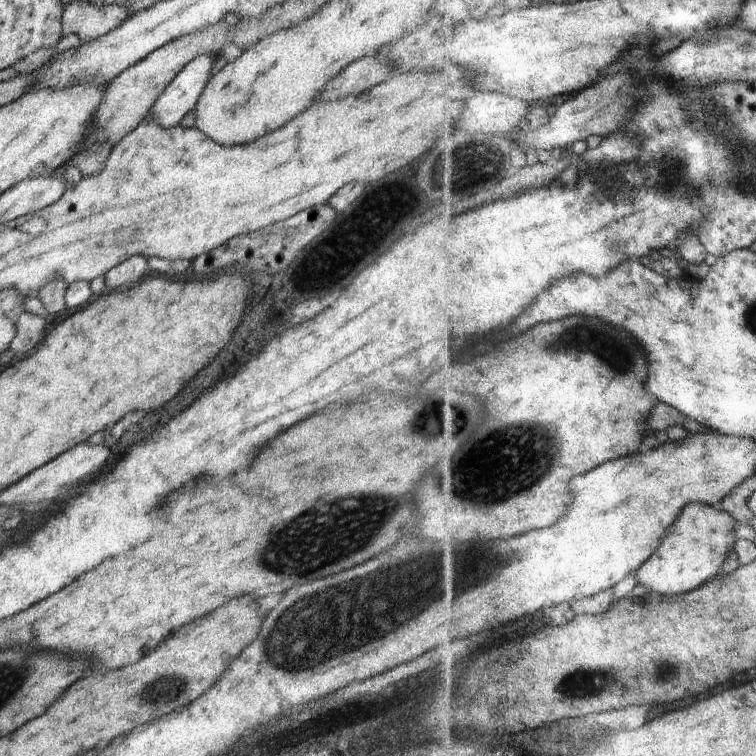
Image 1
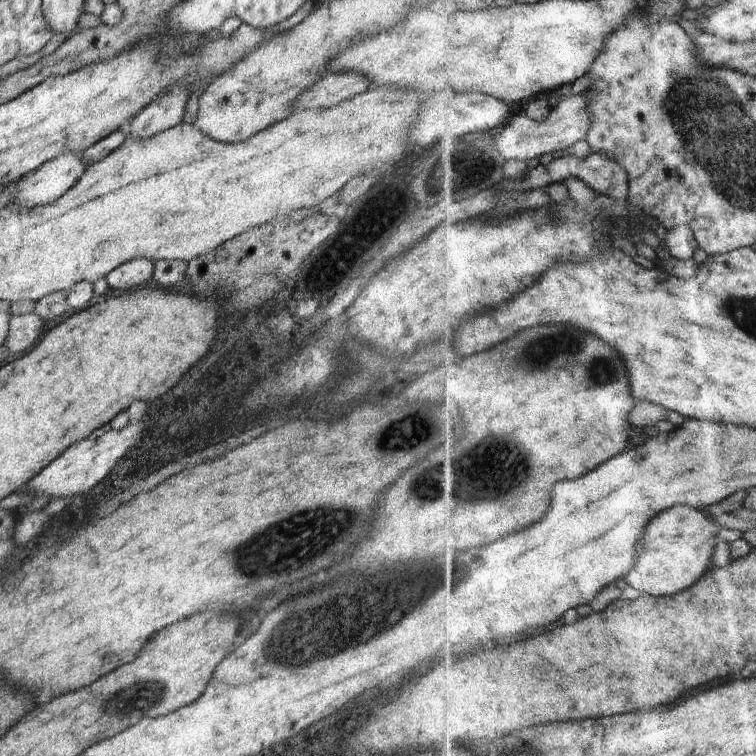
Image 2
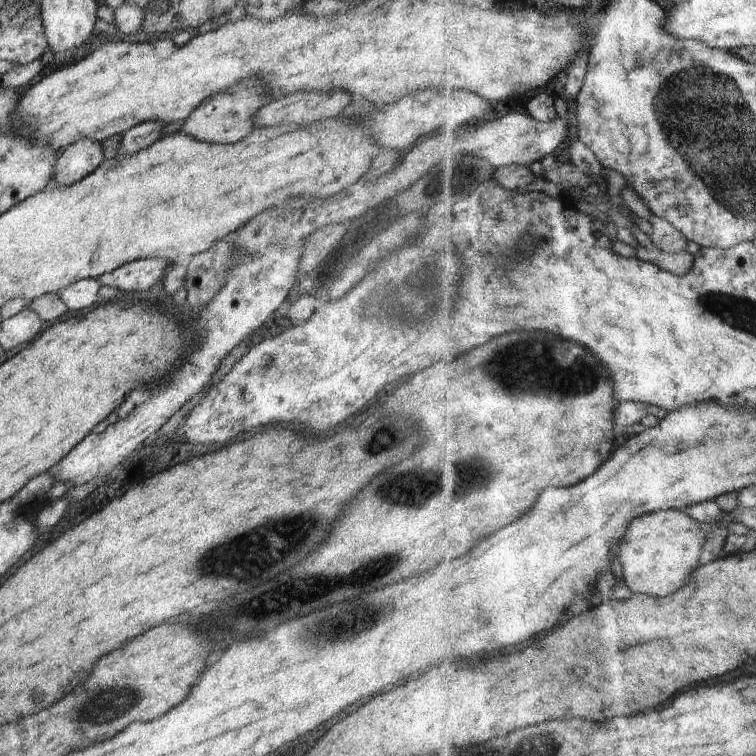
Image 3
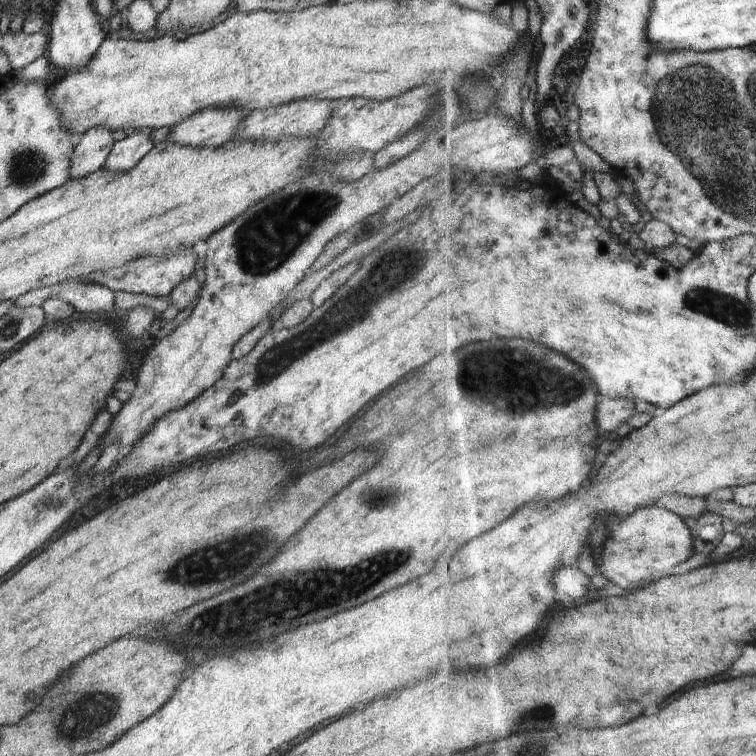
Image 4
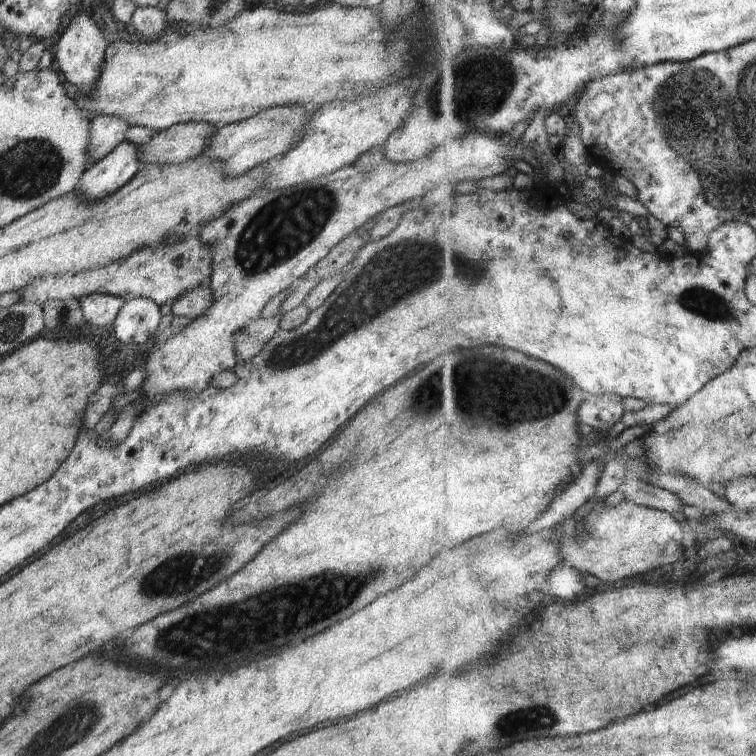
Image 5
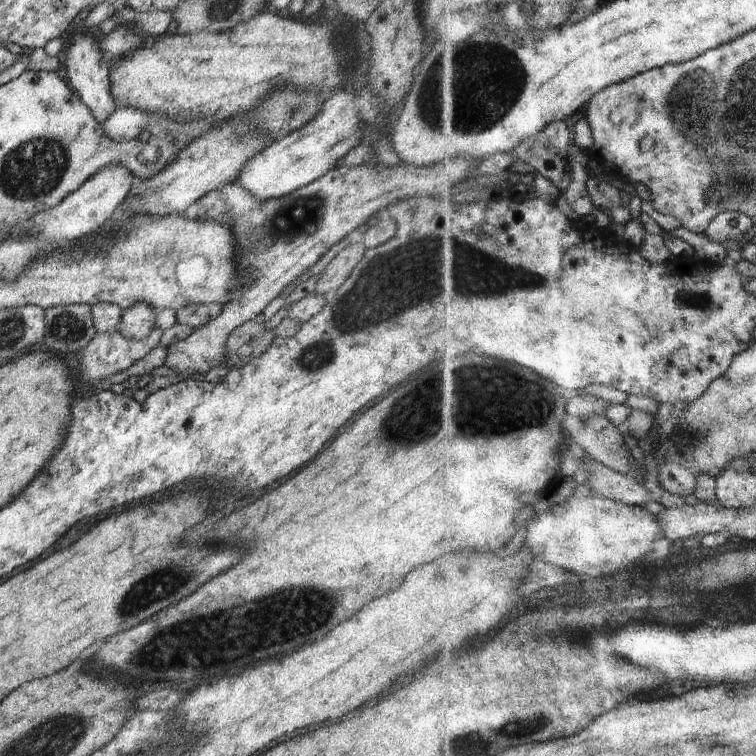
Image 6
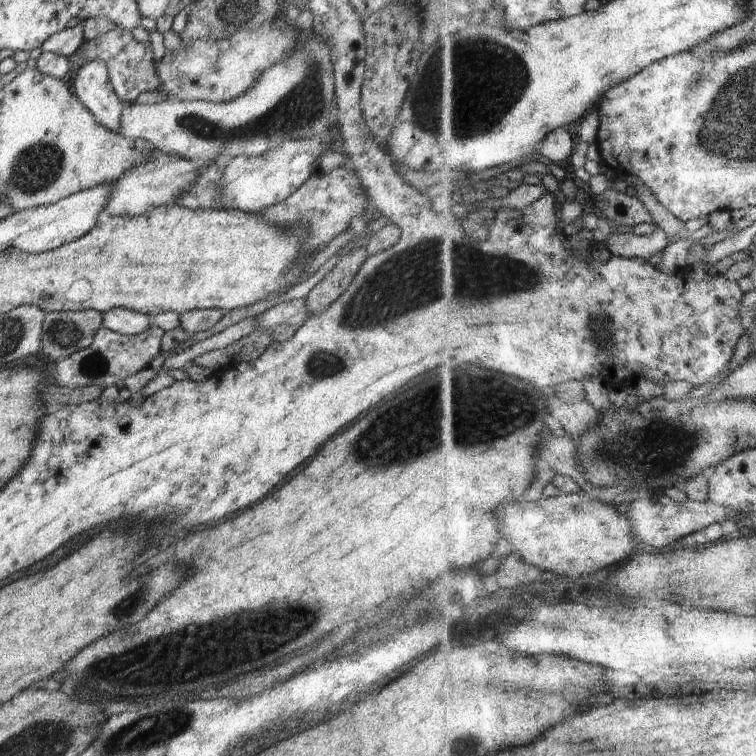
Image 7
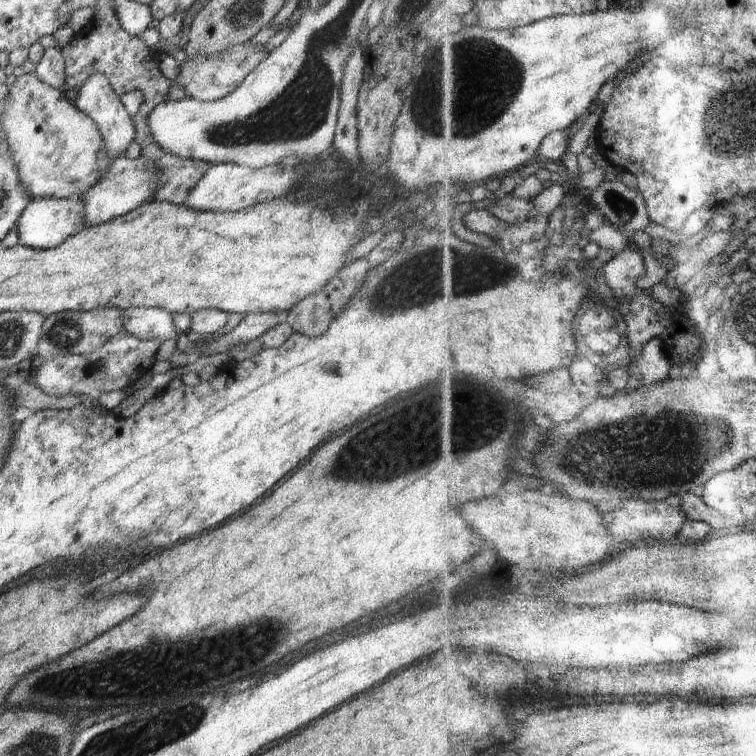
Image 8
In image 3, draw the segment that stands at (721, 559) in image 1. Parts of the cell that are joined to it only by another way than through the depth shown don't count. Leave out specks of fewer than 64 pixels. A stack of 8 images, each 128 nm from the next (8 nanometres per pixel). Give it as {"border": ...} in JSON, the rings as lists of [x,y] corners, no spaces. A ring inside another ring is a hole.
{"border":[[[680,509],[656,511],[632,522],[617,552],[623,566],[624,582],[634,594],[664,597],[686,586],[690,574],[700,566],[709,538],[699,524],[696,518]]]}

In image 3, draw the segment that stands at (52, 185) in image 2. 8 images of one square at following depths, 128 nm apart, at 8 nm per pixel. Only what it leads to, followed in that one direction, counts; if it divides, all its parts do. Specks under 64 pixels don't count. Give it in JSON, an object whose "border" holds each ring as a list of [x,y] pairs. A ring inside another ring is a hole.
{"border":[[[90,138],[81,139],[58,154],[52,185],[66,187],[75,184],[97,170],[104,160],[100,143]]]}

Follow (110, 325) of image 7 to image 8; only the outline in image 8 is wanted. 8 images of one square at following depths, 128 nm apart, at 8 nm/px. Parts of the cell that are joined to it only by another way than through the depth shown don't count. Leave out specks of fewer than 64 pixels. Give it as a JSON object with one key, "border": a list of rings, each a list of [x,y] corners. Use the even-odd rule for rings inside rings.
{"border":[[[159,307],[124,310],[123,326],[125,332],[135,338],[160,343],[177,340],[182,333],[176,329],[174,315]]]}

